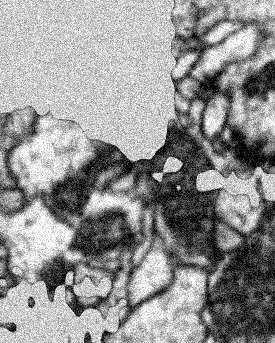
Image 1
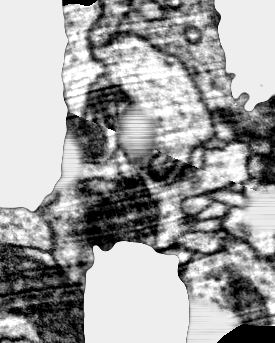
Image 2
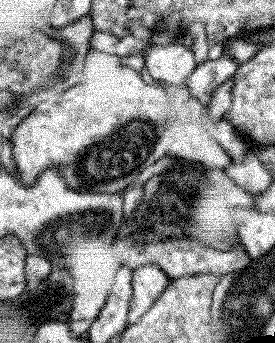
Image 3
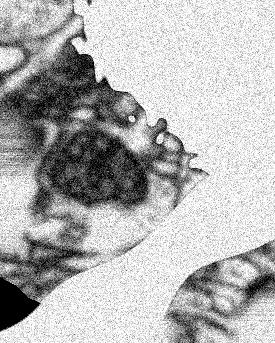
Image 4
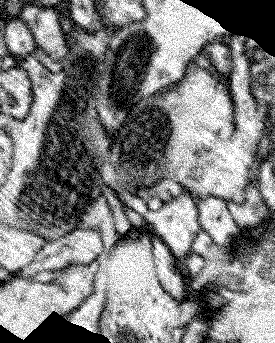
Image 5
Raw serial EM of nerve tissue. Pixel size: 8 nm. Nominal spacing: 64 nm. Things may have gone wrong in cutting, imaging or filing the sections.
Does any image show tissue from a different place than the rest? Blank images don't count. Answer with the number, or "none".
none

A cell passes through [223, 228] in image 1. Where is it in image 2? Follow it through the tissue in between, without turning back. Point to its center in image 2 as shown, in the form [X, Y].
[73, 252]

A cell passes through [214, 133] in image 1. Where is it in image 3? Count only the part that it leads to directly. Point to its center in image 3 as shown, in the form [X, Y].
[221, 100]

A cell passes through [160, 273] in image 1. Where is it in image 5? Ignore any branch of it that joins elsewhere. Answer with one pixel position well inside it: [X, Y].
[12, 85]

